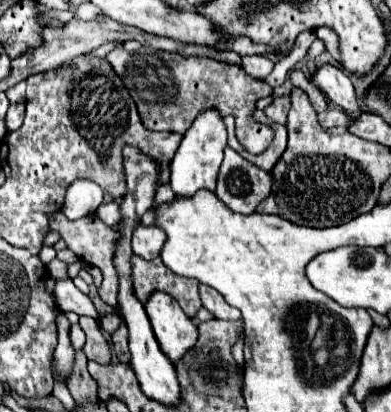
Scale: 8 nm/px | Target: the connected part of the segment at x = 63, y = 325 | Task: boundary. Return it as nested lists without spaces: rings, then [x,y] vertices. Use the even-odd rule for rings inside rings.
[[[59,312],[57,316],[57,348],[55,348],[55,360],[57,360],[57,370],[61,372],[63,378],[67,378],[71,366],[73,366],[73,354],[75,354],[75,348],[71,344],[71,338],[69,338],[69,330],[71,330],[71,324],[67,320],[67,316],[63,312]]]

